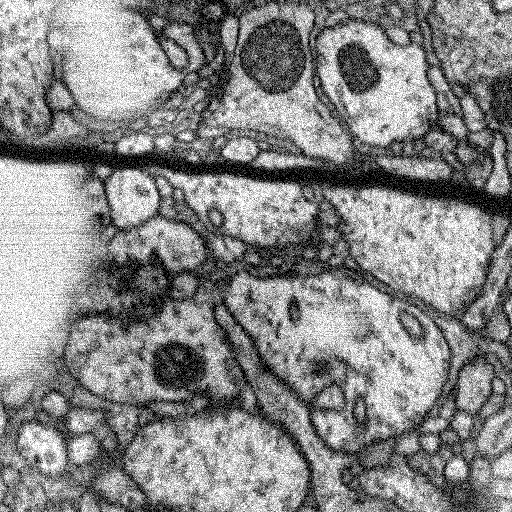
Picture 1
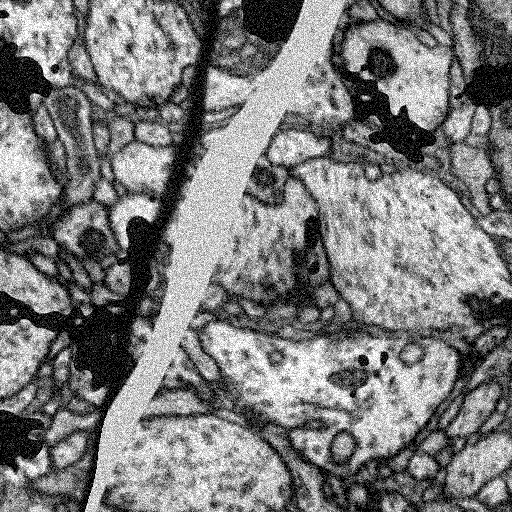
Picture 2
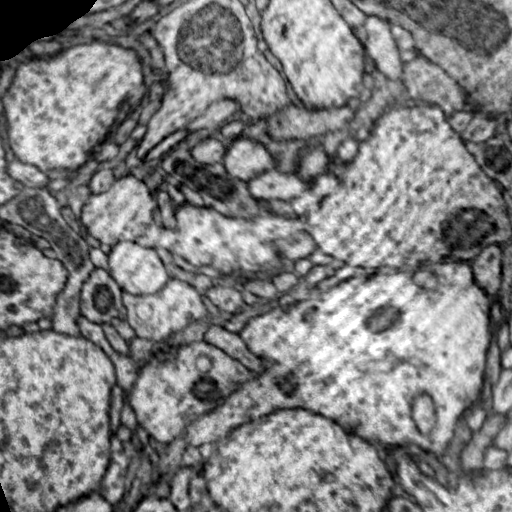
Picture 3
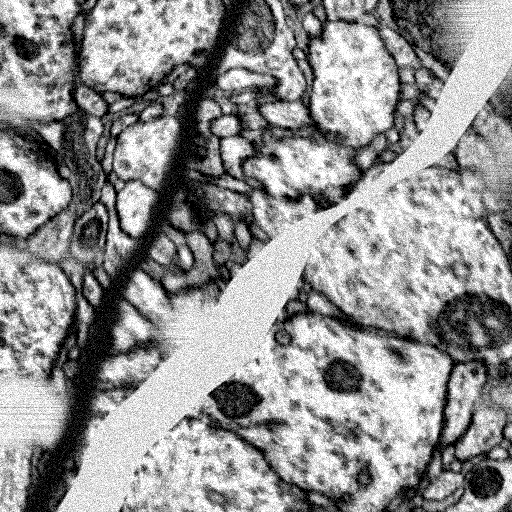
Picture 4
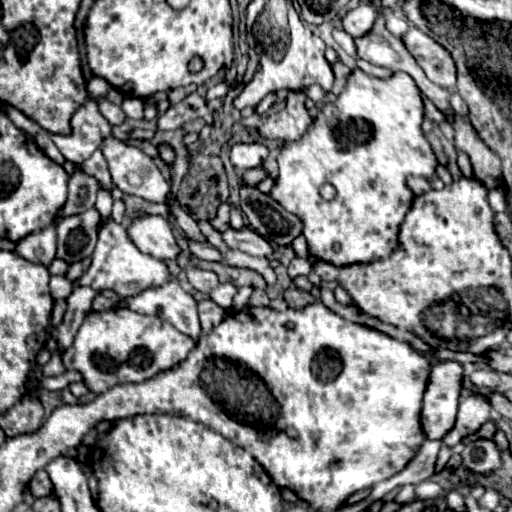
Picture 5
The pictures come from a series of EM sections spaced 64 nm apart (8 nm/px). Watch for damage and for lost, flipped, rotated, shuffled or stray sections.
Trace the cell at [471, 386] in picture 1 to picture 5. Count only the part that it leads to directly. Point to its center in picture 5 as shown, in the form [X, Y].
[474, 411]

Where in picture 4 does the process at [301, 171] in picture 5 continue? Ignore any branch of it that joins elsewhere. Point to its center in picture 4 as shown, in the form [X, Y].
[356, 81]

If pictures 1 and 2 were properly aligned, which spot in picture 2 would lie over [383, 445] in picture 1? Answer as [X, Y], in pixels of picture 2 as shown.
[366, 460]

